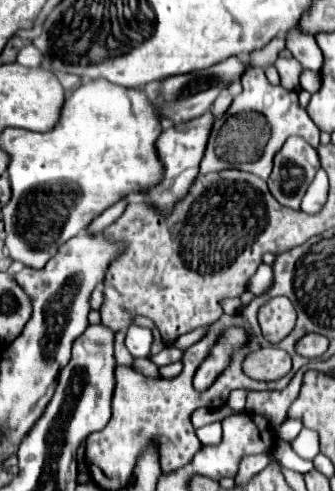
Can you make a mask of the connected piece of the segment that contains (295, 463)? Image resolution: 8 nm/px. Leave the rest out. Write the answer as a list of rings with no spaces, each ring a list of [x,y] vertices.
[[[278,441],[274,447],[274,457],[282,467],[288,467],[292,471],[298,473],[308,473],[312,469],[312,461],[302,459],[300,455],[296,455],[296,451],[290,447],[290,443],[286,441]]]

